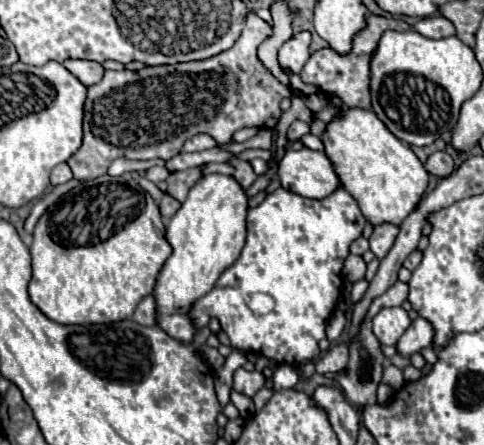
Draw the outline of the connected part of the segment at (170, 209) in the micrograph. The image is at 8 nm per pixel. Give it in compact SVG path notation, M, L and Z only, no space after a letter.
M168 194L162 198L162 202L160 202L160 212L162 212L162 216L164 216L164 222L168 222L176 212L178 212L178 208L180 208L182 204L176 200L176 198L170 198Z

